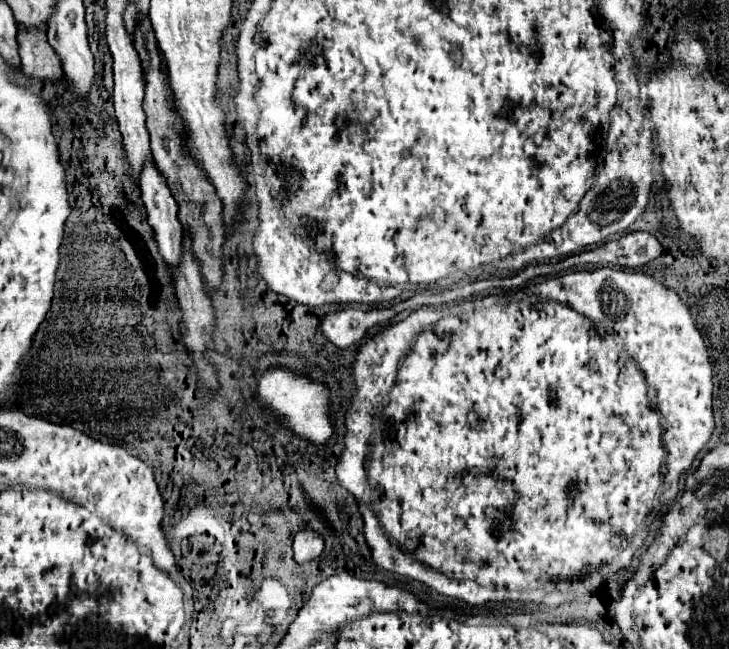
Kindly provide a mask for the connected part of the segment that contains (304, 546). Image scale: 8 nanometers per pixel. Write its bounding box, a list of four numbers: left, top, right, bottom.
[293,529,325,563]

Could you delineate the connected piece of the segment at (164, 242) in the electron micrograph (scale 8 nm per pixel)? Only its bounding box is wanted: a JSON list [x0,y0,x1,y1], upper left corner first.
[139,159,181,271]

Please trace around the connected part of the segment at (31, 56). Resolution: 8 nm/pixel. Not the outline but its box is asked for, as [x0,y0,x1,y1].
[17,27,63,81]

